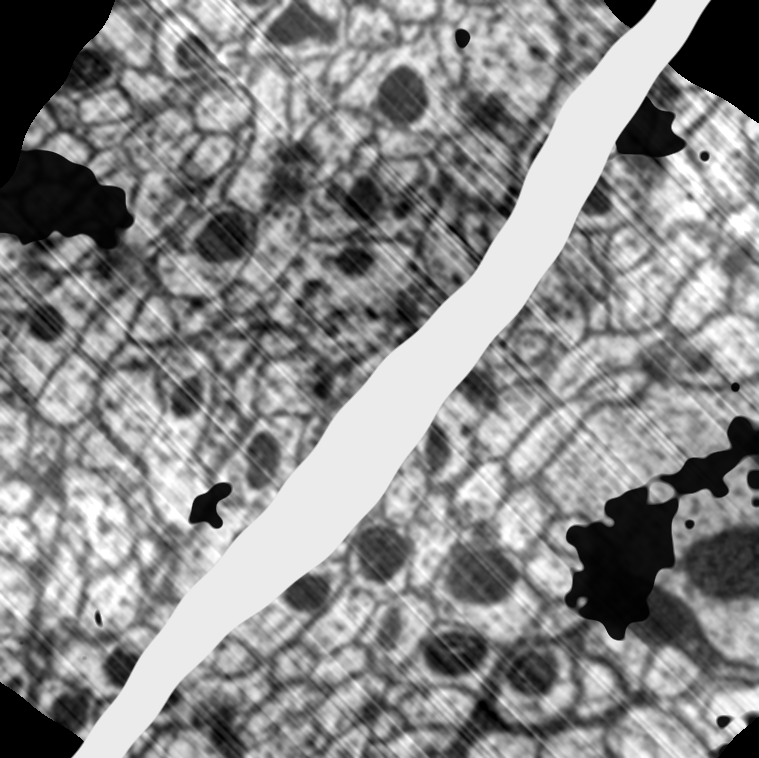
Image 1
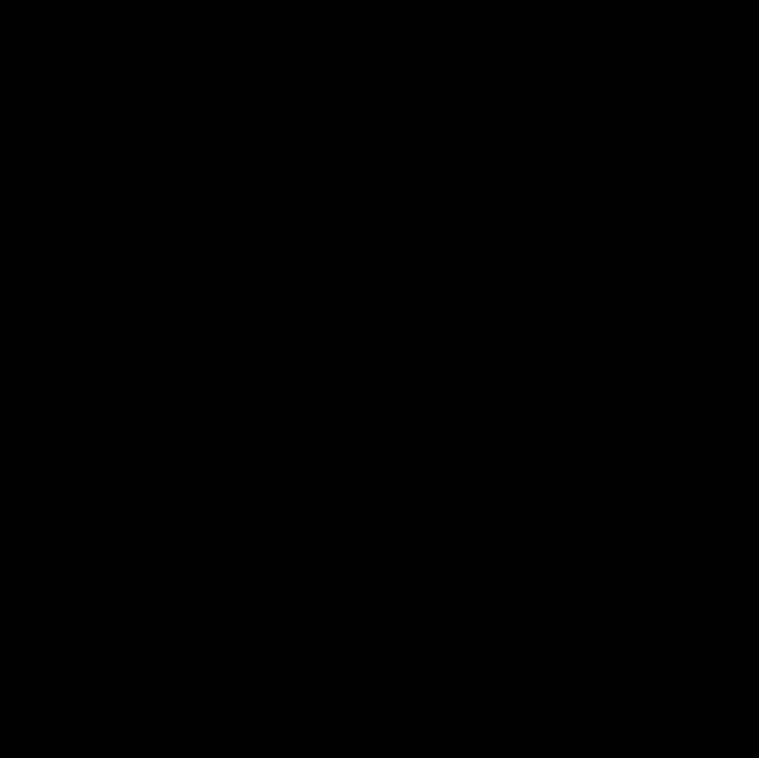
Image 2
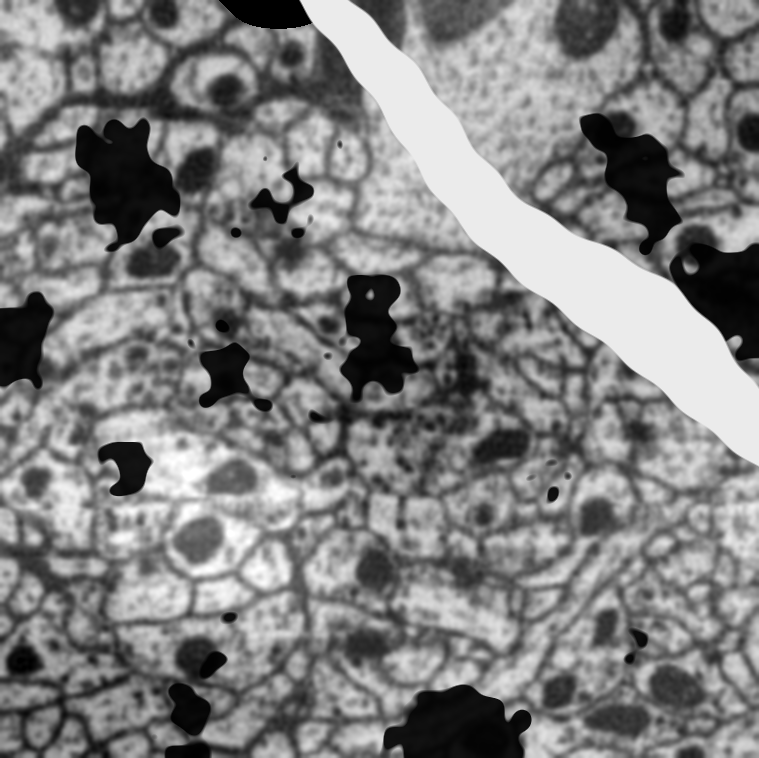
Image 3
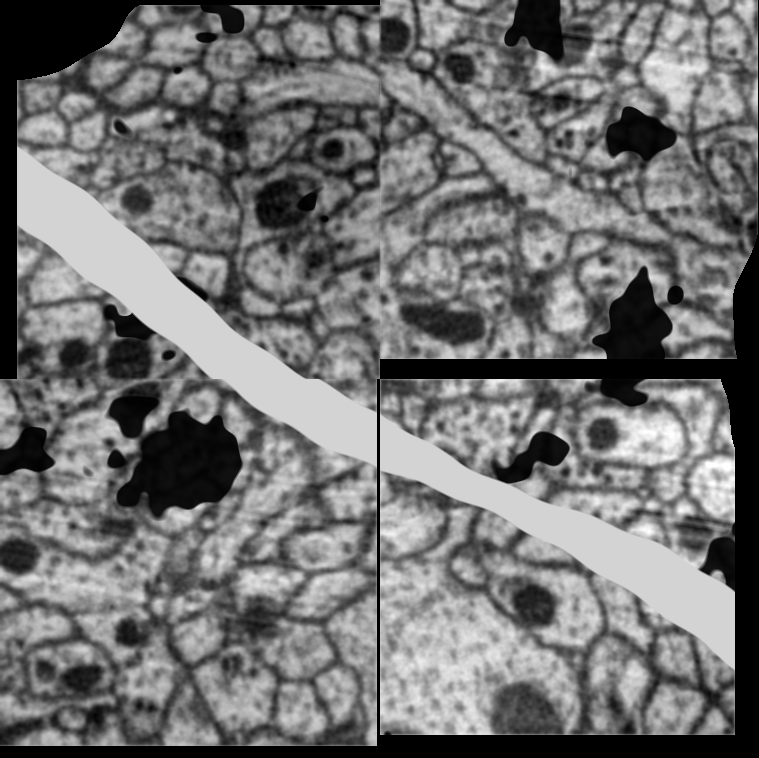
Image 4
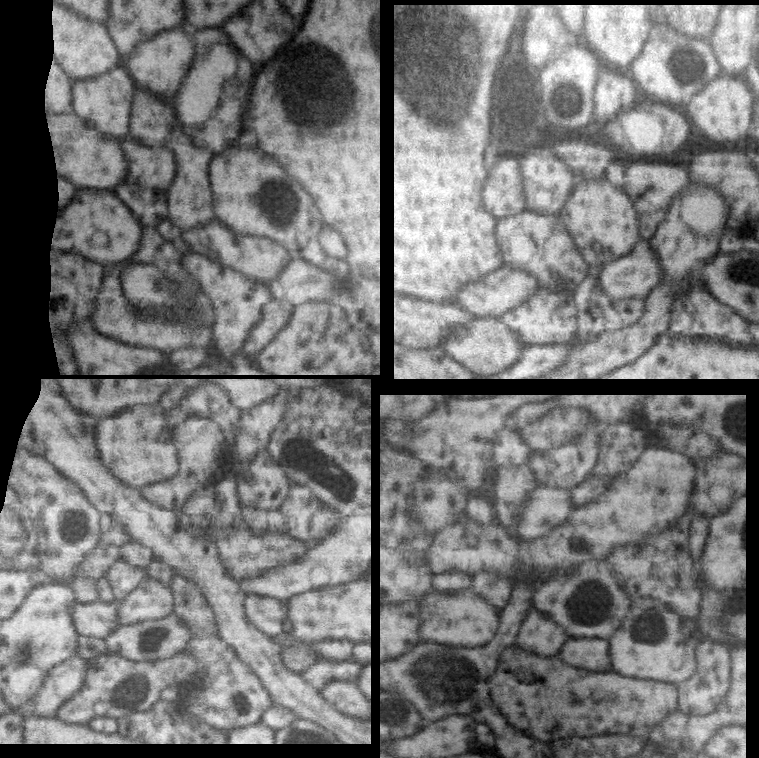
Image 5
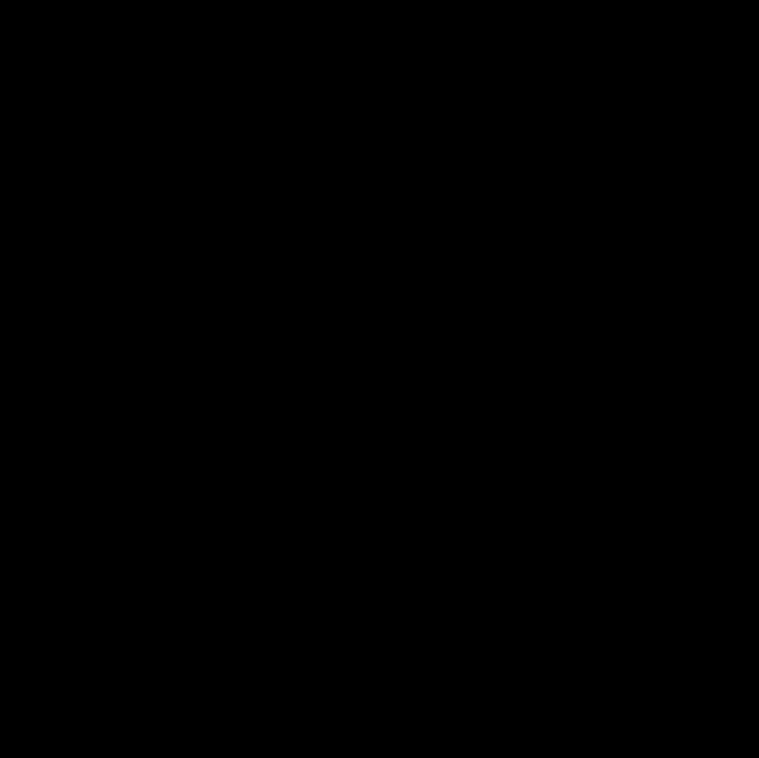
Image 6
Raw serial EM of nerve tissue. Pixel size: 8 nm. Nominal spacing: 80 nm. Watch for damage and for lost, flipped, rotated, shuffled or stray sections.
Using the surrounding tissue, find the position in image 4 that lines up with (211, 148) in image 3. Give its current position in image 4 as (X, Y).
(209, 723)

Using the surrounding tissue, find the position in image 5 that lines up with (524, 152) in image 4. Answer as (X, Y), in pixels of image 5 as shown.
(197, 605)

